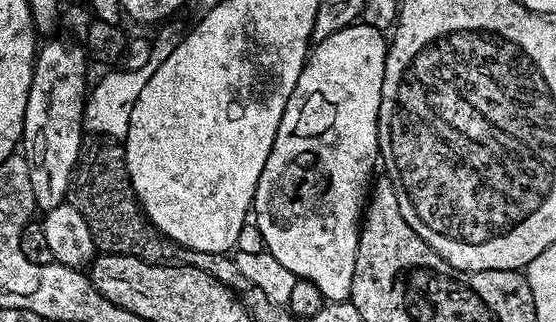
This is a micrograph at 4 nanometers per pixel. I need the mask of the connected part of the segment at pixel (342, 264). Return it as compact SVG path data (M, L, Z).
M358 21L353 24L352 27L344 27L339 29L339 33L331 33L331 37L320 40L310 50L309 57L305 61L305 68L303 73L299 73L299 81L295 85L295 89L291 93L291 97L287 101L285 106L285 112L283 113L283 121L279 121L279 129L275 133L275 141L271 145L271 153L267 157L267 165L263 165L263 173L259 177L259 185L255 189L255 197L253 198L253 205L251 208L252 214L257 215L257 227L261 230L261 239L263 242L264 250L273 254L275 259L284 266L284 268L289 269L291 273L297 276L298 279L306 279L307 281L313 283L319 293L322 294L322 297L330 303L344 303L349 299L349 294L351 293L351 281L355 277L355 253L357 252L357 236L359 234L359 228L361 226L361 220L363 218L363 212L367 206L367 200L371 194L371 184L374 182L375 174L373 175L373 166L378 166L379 163L379 148L377 145L377 122L379 121L379 101L381 100L381 94L383 93L383 73L385 72L385 53L387 50L387 39L382 32L377 31L375 28L372 28L371 25Z

